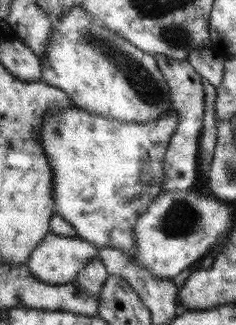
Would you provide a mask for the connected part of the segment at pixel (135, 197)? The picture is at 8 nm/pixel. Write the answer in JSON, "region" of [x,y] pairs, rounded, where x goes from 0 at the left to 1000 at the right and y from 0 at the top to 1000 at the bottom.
{"region":[[[301,320],[250,342],[208,342],[208,354],[174,366],[174,385],[161,434],[220,511],[237,655],[322,702],[335,732],[381,745],[415,766],[449,757],[500,763],[525,782],[564,788],[572,800],[572,686],[686,597],[695,480],[720,425],[758,385],[758,354],[733,335],[733,323],[674,366],[581,382],[386,354]]]}

